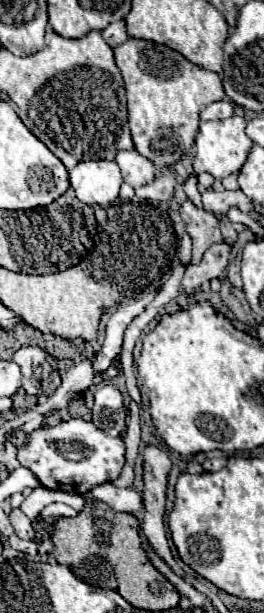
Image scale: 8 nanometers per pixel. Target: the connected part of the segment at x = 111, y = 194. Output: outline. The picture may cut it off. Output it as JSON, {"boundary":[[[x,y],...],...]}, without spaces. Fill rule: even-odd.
{"boundary":[[[81,161],[69,171],[69,181],[79,201],[107,207],[119,197],[123,177],[115,161]]]}

